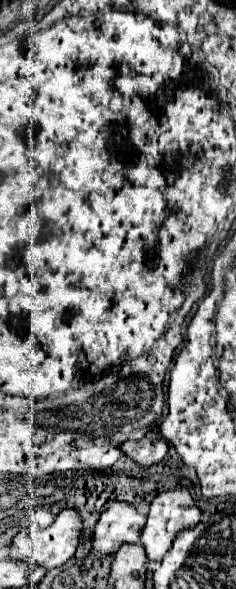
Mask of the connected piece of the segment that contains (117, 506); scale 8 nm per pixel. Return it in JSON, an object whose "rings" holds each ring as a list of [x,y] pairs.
{"rings":[[[117,500],[111,502],[95,526],[91,554],[103,558],[105,554],[117,552],[117,548],[125,542],[137,544],[145,520],[147,516],[141,514],[133,504]]]}

